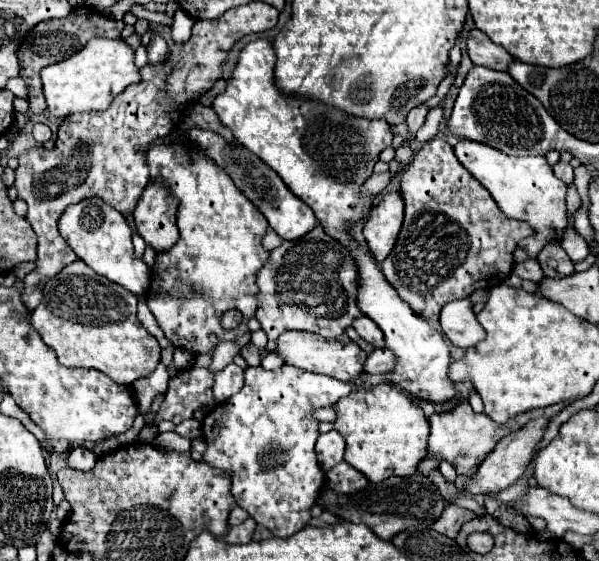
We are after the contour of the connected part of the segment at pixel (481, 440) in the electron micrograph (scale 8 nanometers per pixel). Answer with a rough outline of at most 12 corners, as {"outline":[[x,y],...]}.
{"outline":[[468,401],[430,417],[428,451],[472,477],[496,443],[528,421],[556,417],[572,401],[512,423],[476,415]]}

